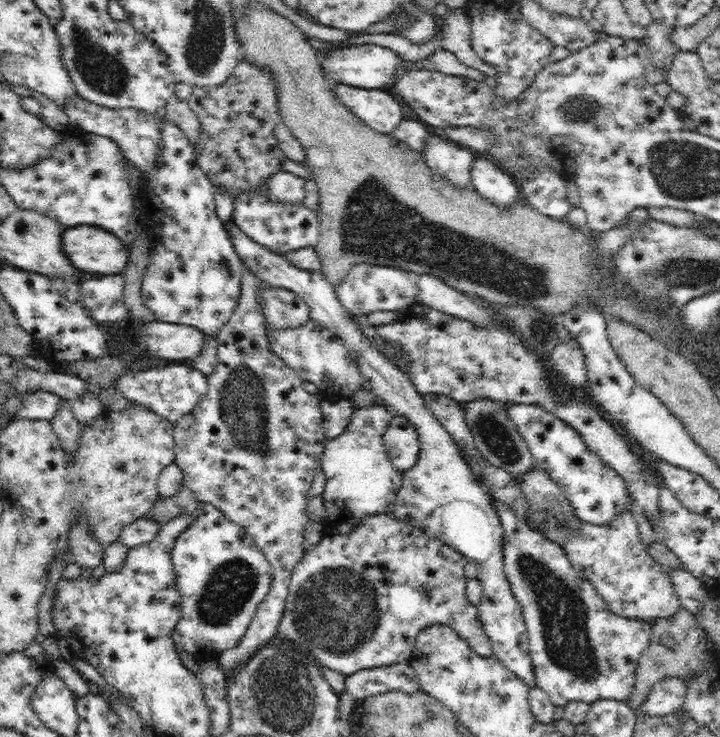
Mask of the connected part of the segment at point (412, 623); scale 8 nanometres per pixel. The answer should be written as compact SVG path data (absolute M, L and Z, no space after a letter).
M377 514L364 518L350 534L338 534L334 536L325 535L317 545L307 546L304 550L302 560L294 566L292 576L290 576L290 584L288 586L289 596L286 600L284 614L282 620L278 624L278 632L276 632L276 640L290 642L298 647L303 647L307 652L314 655L320 667L328 667L336 672L348 676L354 674L357 670L366 670L376 668L378 666L390 666L402 661L410 661L413 656L413 648L416 642L418 632L428 625L443 624L453 628L468 644L476 654L482 655L484 658L493 656L493 647L491 640L483 629L481 620L479 619L478 607L471 604L466 597L466 585L468 579L465 575L465 564L468 558L459 553L455 548L430 538L426 535L424 529L412 525L410 521L400 521L393 514Z

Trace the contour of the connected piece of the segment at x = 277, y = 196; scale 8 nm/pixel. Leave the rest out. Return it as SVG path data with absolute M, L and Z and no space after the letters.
M284 171L274 173L266 180L266 197L284 204L302 204L305 199L304 179Z

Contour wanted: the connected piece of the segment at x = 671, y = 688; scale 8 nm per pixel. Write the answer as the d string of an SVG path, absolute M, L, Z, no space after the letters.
M677 676L666 677L650 689L641 710L650 716L664 716L683 708L687 693L687 681Z

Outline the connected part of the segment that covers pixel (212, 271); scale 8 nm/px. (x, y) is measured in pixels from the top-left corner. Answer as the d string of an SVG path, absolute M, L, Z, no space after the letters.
M165 114L162 117L161 131L161 153L159 161L156 163L155 169L152 169L149 173L143 176L142 188L138 190L136 197L139 203L142 203L145 207L144 216L147 219L147 228L149 238L151 239L151 251L149 254L149 264L147 265L146 274L144 275L141 284L141 297L152 312L154 312L154 318L156 321L171 322L175 325L190 325L199 328L205 335L217 335L221 326L224 326L232 316L238 299L241 295L241 278L242 278L242 262L235 251L234 245L230 240L227 233L225 222L221 221L221 218L216 214L215 193L216 187L210 182L207 174L198 166L196 157L194 154L194 146L190 144L188 137L184 134L176 124L168 122L165 118Z

